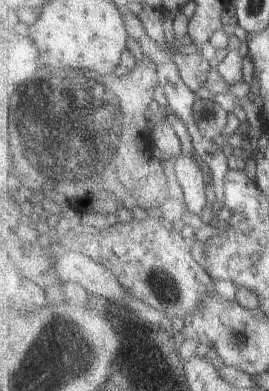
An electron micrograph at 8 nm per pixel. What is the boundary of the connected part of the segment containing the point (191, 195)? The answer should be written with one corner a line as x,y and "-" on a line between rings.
181,155
175,162
177,181
184,190
184,201
194,214
202,214
207,207
207,181
199,160

